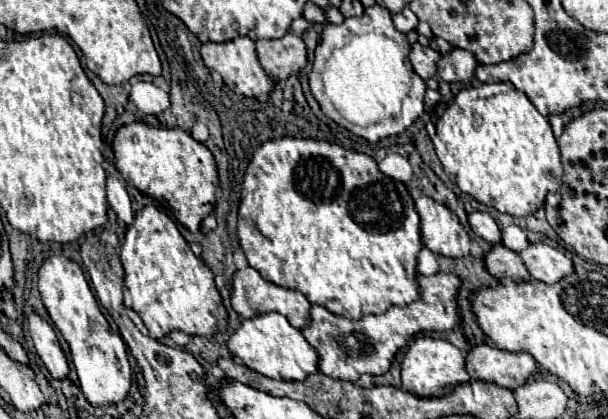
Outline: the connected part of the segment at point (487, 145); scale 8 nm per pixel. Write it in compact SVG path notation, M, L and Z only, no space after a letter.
M511 82L481 84L477 88L471 86L461 90L453 104L447 106L443 116L437 120L436 137L432 142L451 182L455 182L477 202L493 206L499 212L511 216L529 216L543 206L547 192L555 192L561 186L563 164L551 126L547 118L541 116L539 110L529 102L529 98Z

